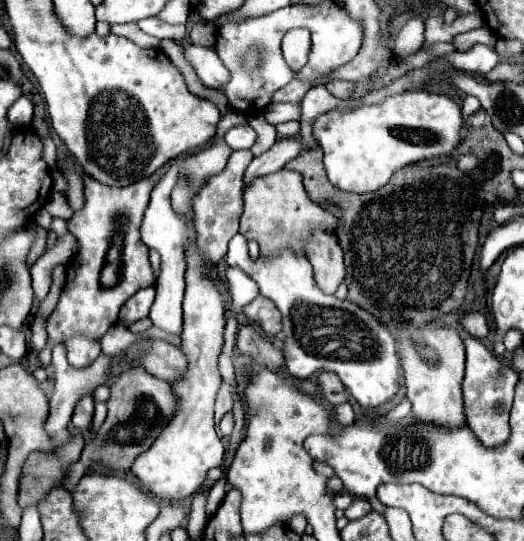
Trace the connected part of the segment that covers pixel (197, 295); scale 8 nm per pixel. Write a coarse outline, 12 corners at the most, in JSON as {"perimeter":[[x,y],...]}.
{"perimeter":[[187,245],[187,377],[175,417],[131,473],[159,499],[223,465],[213,403],[225,305]]}

